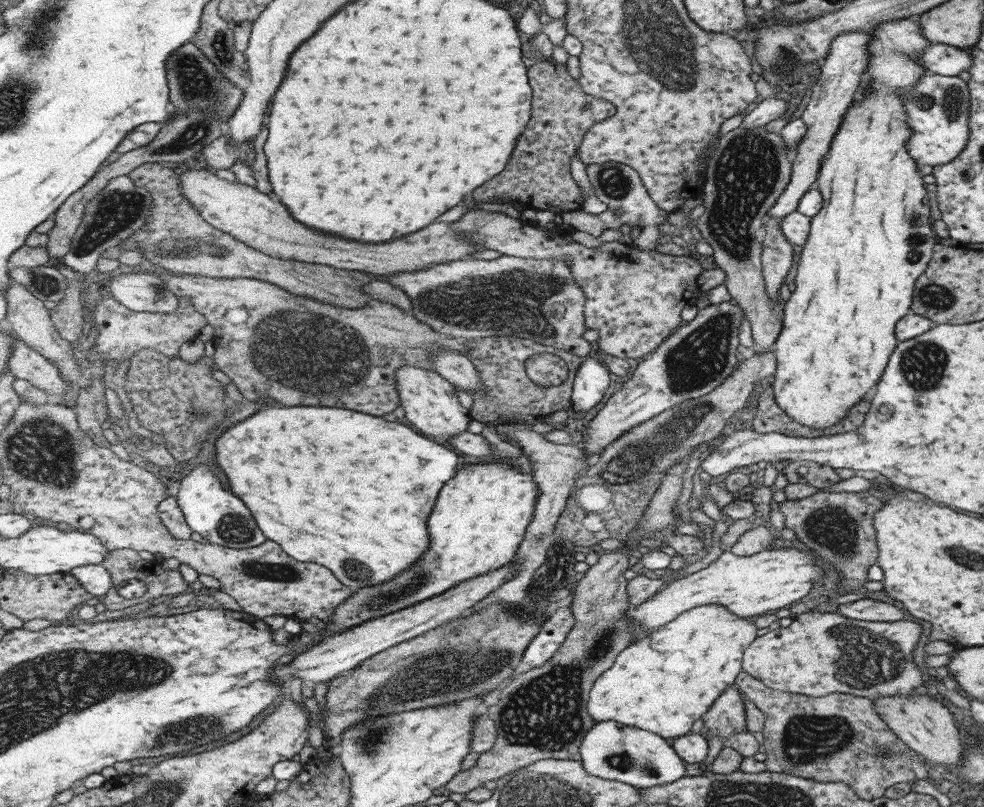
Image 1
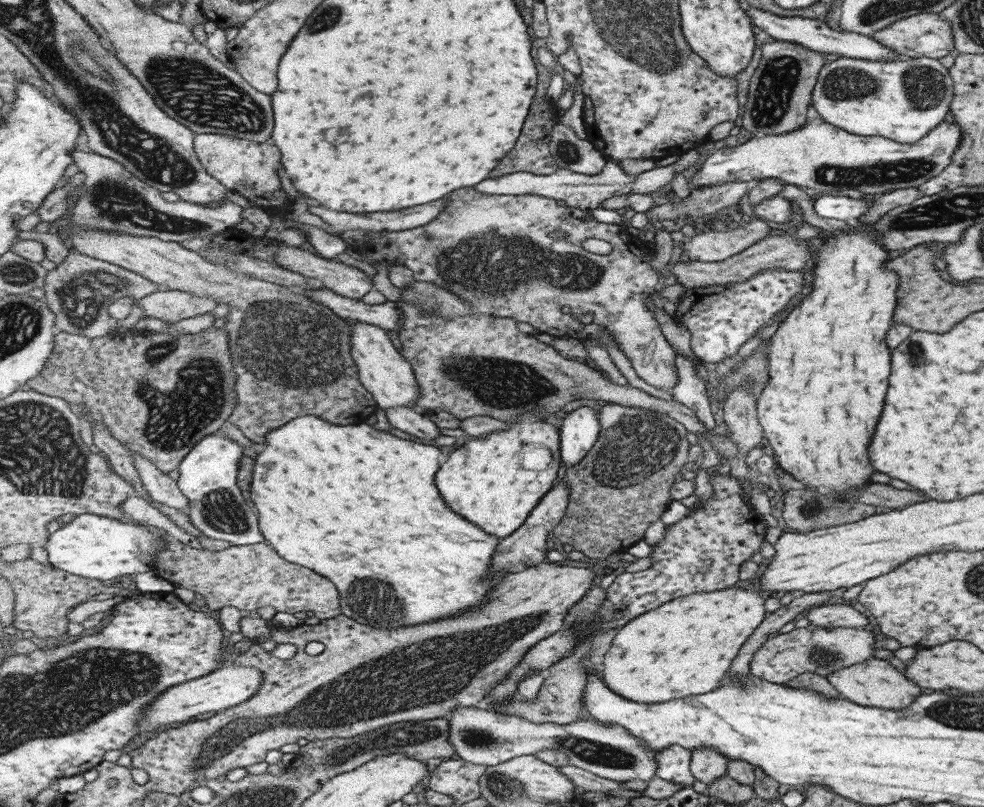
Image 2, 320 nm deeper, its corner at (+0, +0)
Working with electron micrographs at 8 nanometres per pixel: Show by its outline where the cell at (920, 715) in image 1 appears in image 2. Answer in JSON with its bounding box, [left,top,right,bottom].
[826,657,923,710]

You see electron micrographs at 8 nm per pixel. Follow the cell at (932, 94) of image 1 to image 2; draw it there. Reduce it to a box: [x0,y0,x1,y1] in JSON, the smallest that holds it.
[810,56,953,144]

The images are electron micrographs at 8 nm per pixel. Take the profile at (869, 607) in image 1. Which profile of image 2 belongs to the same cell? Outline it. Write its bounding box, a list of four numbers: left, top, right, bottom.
[805,603,868,628]

